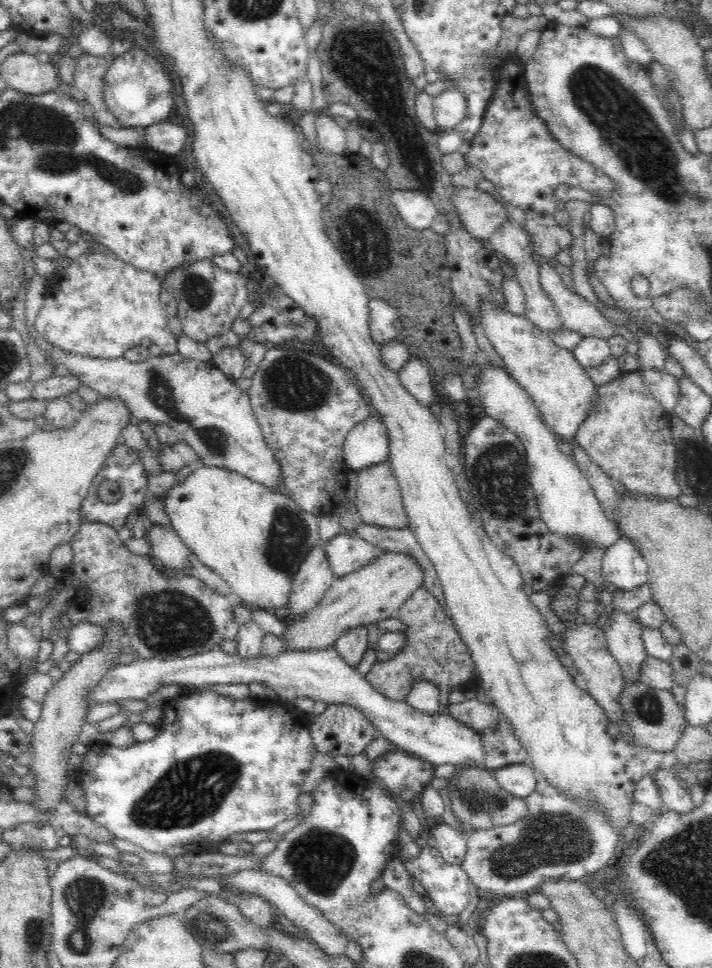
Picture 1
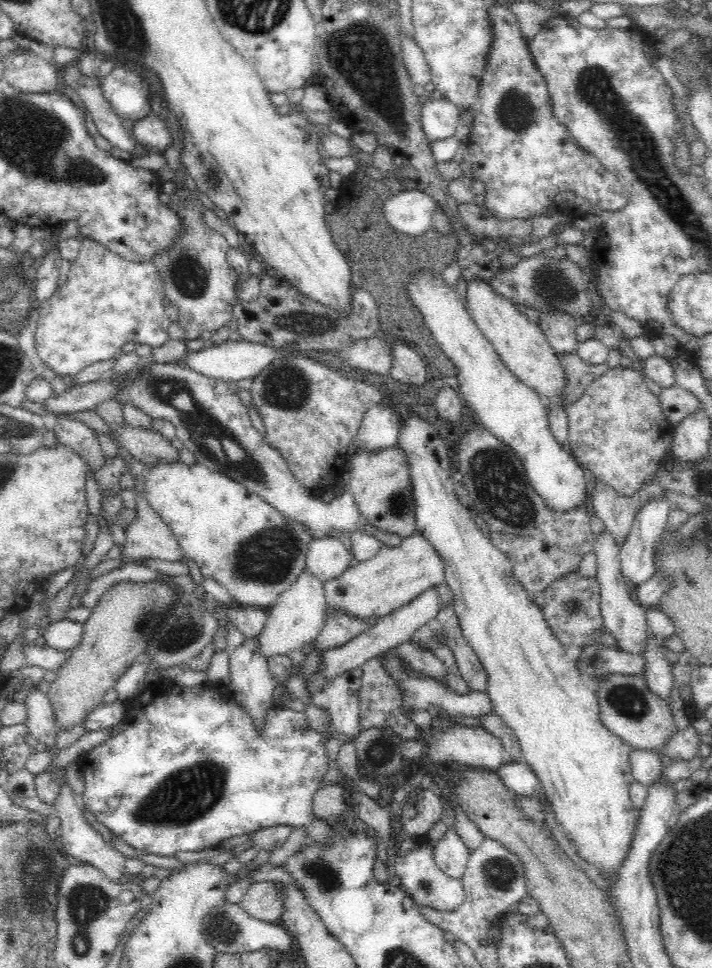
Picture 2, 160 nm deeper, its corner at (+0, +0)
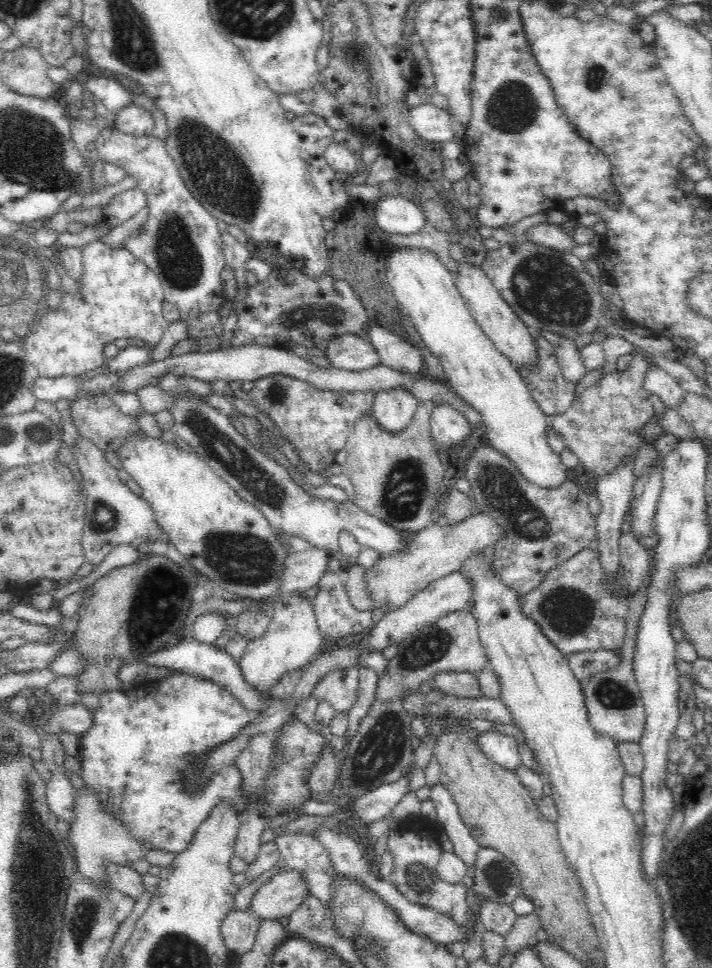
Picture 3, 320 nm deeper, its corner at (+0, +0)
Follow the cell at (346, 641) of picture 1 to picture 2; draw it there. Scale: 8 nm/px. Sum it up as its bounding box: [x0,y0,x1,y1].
[314,606,368,650]

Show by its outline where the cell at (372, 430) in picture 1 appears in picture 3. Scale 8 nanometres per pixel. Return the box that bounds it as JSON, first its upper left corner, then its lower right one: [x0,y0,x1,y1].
[373,387,419,432]

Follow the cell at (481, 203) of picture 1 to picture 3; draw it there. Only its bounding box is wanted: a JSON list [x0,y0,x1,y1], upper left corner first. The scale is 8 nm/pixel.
[525,222,576,251]

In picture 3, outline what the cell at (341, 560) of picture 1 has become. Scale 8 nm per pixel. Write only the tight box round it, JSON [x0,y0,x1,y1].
[278,548,330,594]

